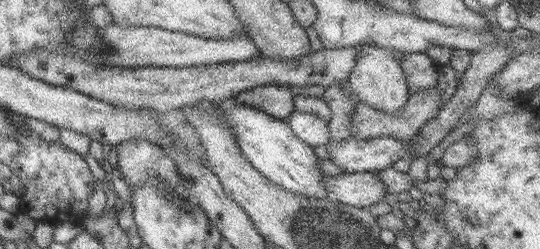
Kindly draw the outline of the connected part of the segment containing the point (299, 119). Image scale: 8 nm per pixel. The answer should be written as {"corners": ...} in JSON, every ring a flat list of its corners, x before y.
{"corners":[[297,109,290,116,291,120,288,123,297,138,312,147,322,144,327,146,331,138,328,120,316,114,298,111]]}

